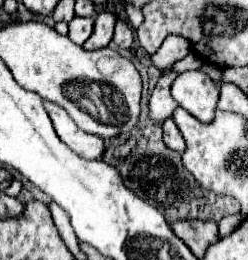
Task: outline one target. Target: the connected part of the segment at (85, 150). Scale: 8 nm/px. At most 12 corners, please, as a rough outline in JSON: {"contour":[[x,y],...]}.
{"contour":[[44,101],[56,135],[84,159],[100,159],[104,141],[84,133],[60,109]]}

